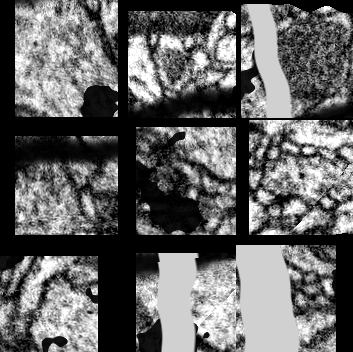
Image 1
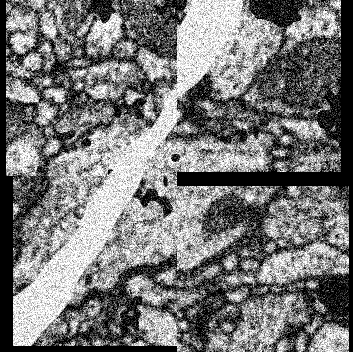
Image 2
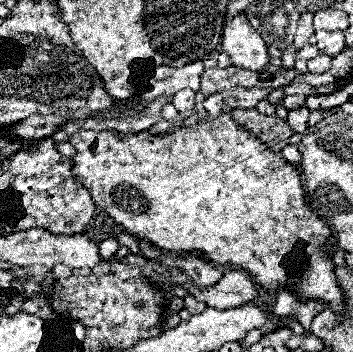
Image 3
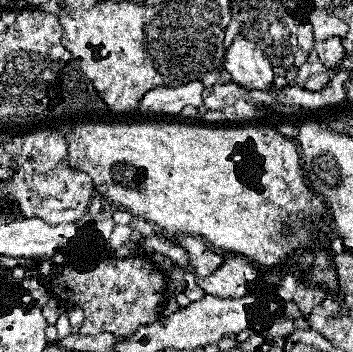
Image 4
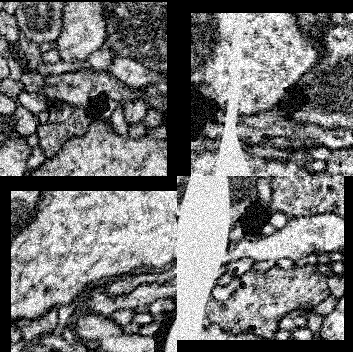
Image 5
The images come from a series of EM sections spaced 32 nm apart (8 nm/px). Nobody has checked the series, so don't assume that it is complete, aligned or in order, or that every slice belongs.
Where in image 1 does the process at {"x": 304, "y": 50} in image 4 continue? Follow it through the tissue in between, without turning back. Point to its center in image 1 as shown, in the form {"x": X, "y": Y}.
{"x": 212, "y": 77}

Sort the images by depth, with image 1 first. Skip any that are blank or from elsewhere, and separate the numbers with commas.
1, 5, 2, 3, 4

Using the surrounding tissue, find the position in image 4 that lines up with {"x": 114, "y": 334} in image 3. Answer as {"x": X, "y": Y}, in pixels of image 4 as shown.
{"x": 113, "y": 319}

